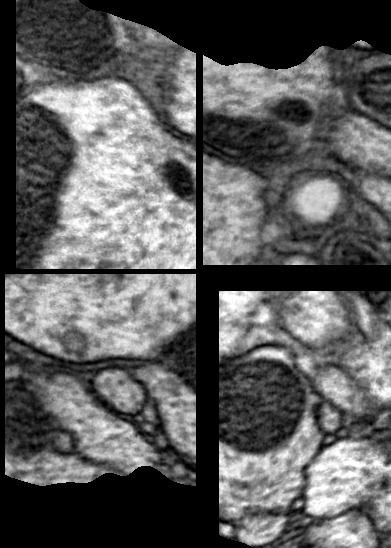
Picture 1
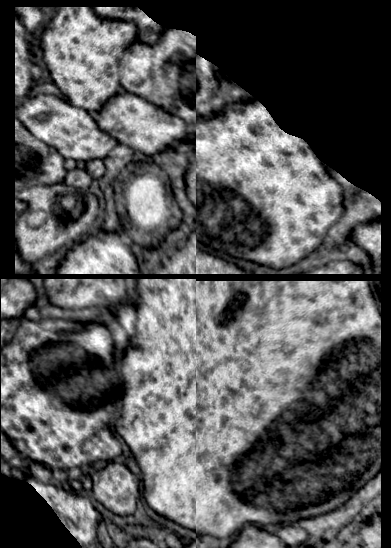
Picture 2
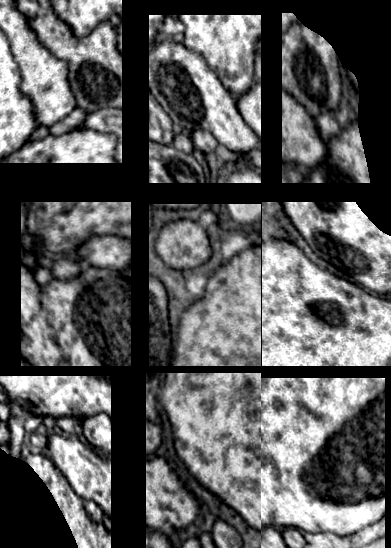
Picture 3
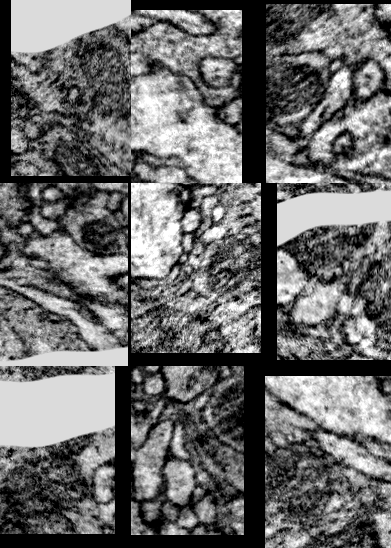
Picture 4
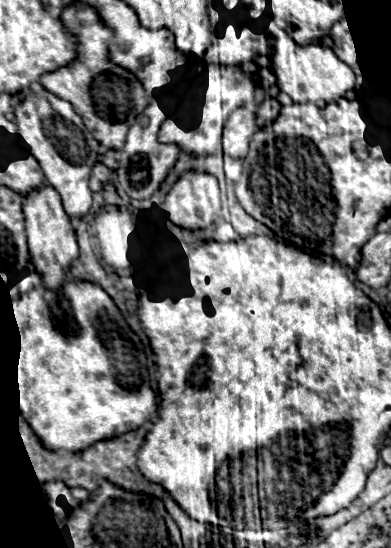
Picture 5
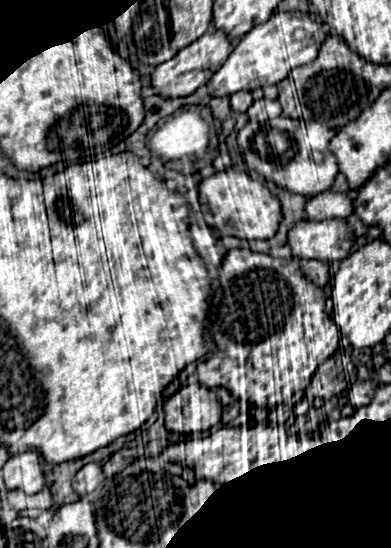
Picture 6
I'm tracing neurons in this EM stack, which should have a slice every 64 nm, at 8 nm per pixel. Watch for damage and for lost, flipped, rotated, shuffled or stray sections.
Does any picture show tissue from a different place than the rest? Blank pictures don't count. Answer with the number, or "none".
4

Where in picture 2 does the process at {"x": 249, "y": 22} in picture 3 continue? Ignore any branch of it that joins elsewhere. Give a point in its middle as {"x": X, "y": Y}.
{"x": 83, "y": 56}

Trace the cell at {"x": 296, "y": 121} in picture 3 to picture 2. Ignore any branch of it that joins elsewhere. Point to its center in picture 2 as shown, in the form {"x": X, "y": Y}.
{"x": 149, "y": 127}

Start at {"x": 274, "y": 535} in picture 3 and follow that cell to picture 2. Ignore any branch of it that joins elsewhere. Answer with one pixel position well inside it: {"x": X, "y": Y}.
{"x": 254, "y": 545}

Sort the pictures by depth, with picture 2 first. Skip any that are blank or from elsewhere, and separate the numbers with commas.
2, 6, 1, 5, 3

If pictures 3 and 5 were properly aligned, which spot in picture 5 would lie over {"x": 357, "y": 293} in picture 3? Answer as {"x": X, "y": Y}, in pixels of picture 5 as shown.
{"x": 165, "y": 397}

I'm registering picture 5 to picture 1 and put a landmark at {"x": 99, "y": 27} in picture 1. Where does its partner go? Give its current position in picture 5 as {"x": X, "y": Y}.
{"x": 112, "y": 508}

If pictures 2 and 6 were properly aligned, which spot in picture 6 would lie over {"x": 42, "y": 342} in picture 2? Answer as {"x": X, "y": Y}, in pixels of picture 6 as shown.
{"x": 279, "y": 278}

